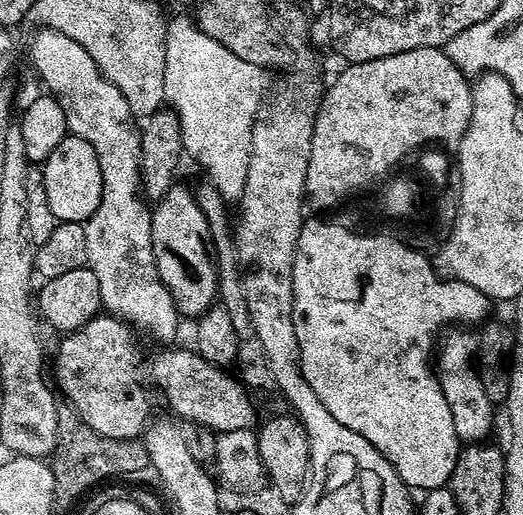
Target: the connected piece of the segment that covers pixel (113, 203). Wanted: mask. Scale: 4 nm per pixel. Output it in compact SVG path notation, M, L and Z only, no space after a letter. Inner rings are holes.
M38 27L36 31L33 41L29 44L29 56L33 59L33 66L41 75L42 82L45 83L44 91L55 97L59 106L63 106L70 133L91 142L91 150L95 150L99 158L99 174L103 174L103 194L99 198L99 206L95 206L95 214L91 214L91 218L84 221L87 234L87 267L93 271L95 278L99 278L101 307L108 315L124 320L138 333L146 332L151 339L161 340L157 342L176 341L173 339L177 336L179 313L155 266L151 242L153 214L141 191L141 134L138 121L133 116L126 98L97 69L83 46L79 46L74 39L67 38L66 34L57 33L53 29Z

